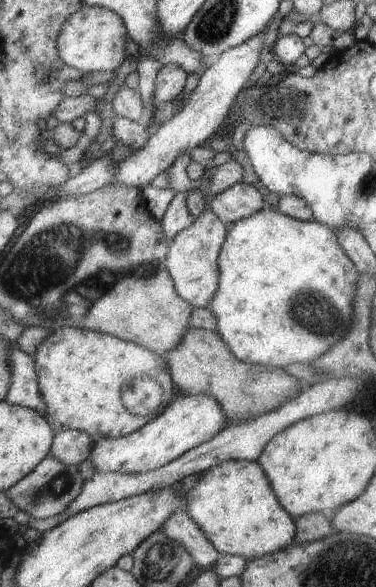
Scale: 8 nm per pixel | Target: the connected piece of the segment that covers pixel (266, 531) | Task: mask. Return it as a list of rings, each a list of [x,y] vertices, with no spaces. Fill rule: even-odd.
[[[258,461],[219,462],[201,473],[198,482],[185,494],[186,512],[220,554],[252,560],[296,542],[295,518],[278,502]]]

